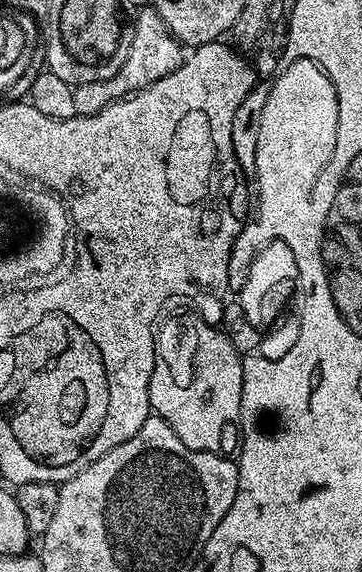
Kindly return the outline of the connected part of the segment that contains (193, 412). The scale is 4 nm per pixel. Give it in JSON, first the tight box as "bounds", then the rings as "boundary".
{"bounds":[149,314,243,457],"boundary":[[[196,314],[193,315],[177,315],[165,324],[162,322],[156,332],[156,359],[149,378],[149,406],[152,414],[163,417],[163,421],[167,421],[171,429],[175,429],[175,437],[179,437],[179,441],[183,441],[187,449],[229,457],[239,447],[238,423],[243,401],[243,355],[235,349],[235,345],[231,345],[220,326]]]}

